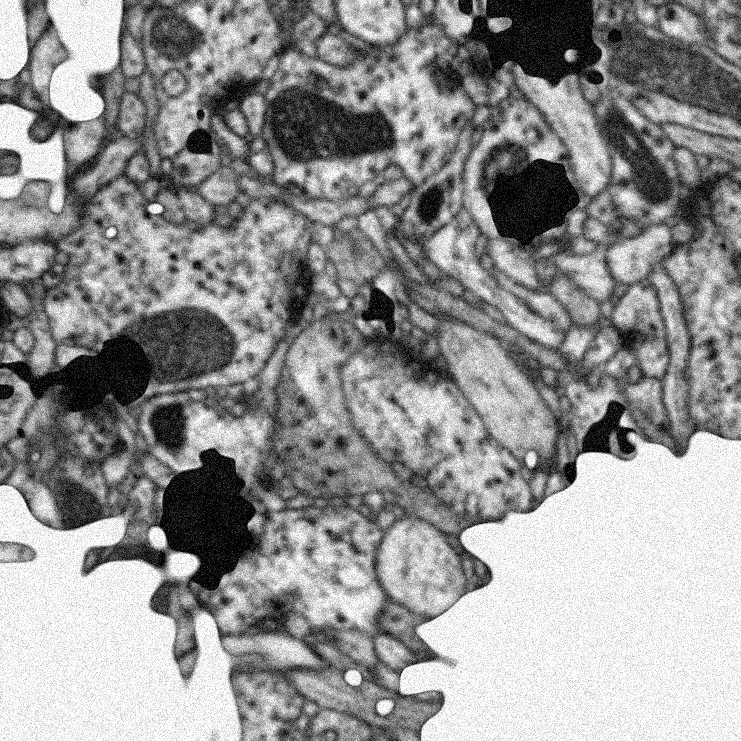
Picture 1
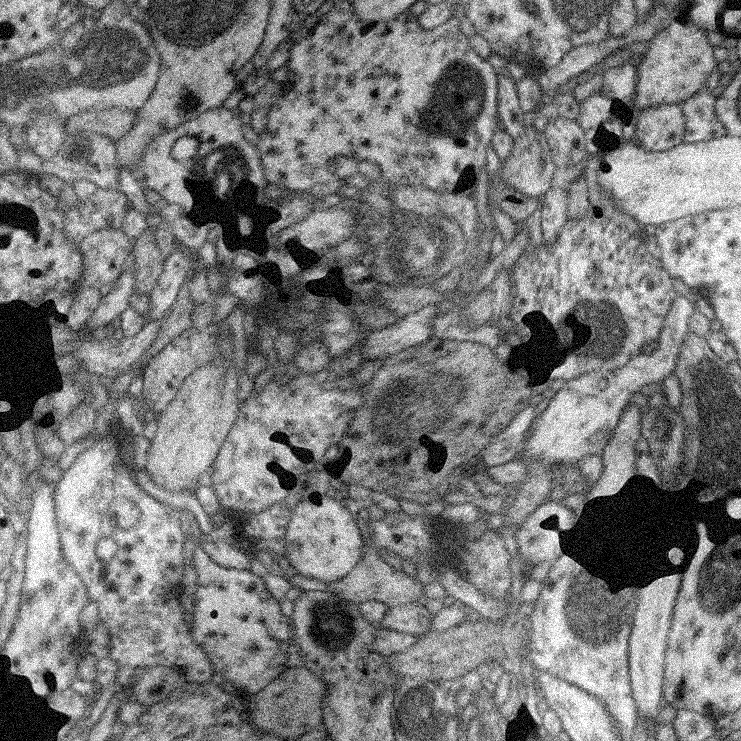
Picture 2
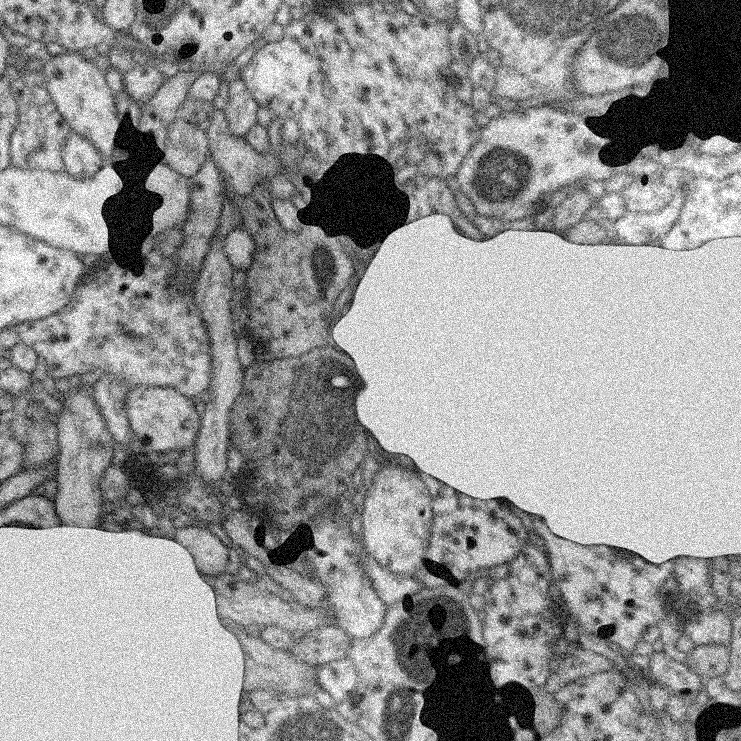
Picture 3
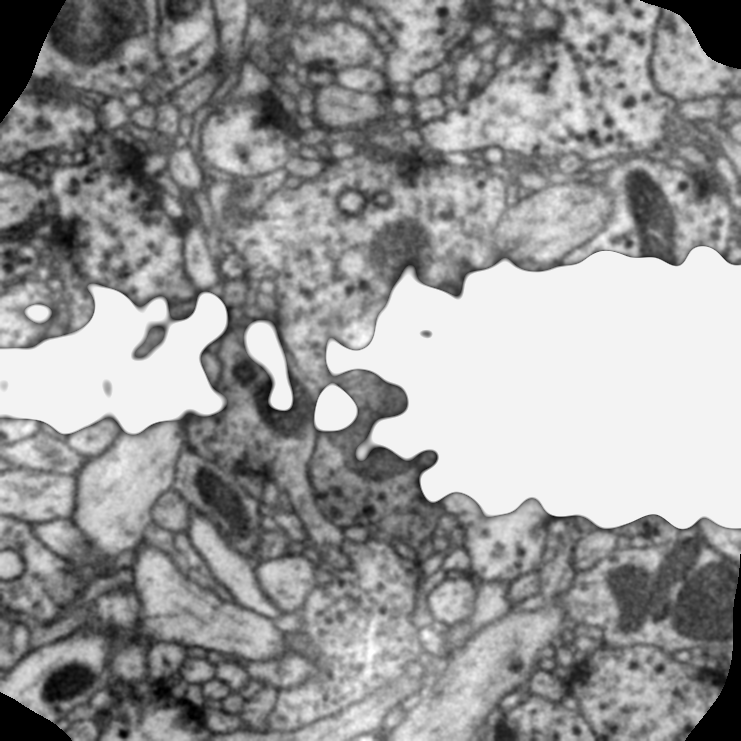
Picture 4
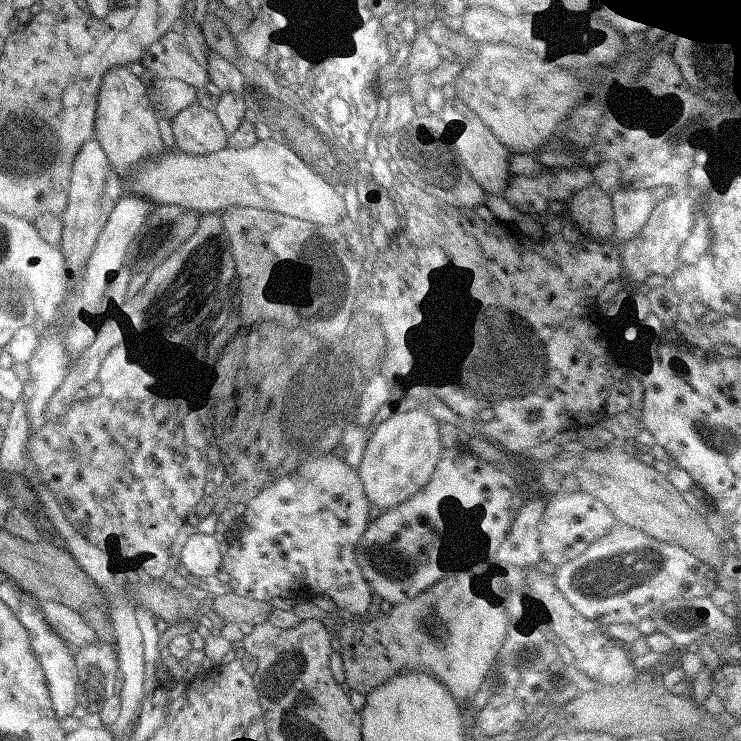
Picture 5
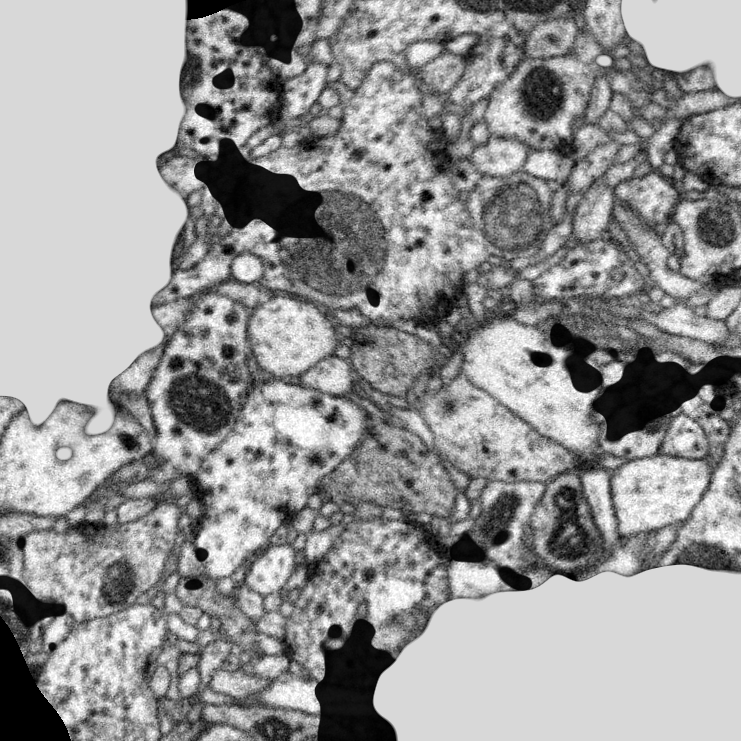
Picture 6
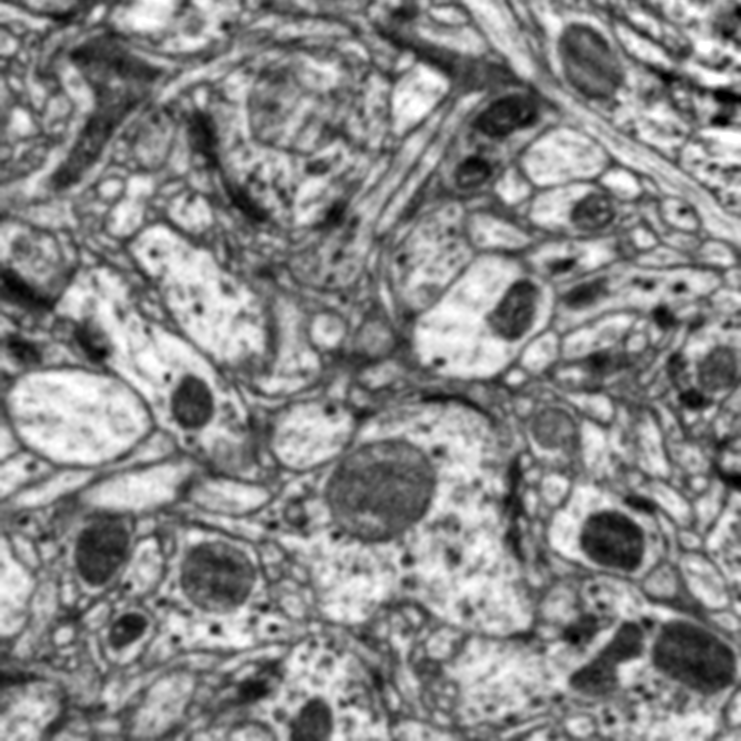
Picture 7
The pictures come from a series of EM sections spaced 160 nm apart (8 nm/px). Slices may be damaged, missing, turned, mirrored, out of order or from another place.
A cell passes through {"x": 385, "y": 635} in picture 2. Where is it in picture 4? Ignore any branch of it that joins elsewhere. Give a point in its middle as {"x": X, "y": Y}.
{"x": 593, "y": 547}

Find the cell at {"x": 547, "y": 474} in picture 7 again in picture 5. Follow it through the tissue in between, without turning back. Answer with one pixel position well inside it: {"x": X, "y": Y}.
{"x": 483, "y": 153}

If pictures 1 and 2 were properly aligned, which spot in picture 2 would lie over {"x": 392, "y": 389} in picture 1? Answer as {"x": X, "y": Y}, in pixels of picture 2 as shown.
{"x": 333, "y": 394}

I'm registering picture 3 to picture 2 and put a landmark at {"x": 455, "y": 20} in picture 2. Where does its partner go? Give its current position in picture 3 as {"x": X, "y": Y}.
{"x": 287, "y": 13}

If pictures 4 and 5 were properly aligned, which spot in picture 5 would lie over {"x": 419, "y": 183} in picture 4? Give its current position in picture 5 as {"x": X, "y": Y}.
{"x": 562, "y": 337}

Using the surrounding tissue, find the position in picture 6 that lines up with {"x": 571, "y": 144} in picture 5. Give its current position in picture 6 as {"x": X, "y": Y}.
{"x": 490, "y": 69}

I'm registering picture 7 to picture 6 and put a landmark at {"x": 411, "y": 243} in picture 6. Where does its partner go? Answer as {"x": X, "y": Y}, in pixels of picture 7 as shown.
{"x": 461, "y": 447}

